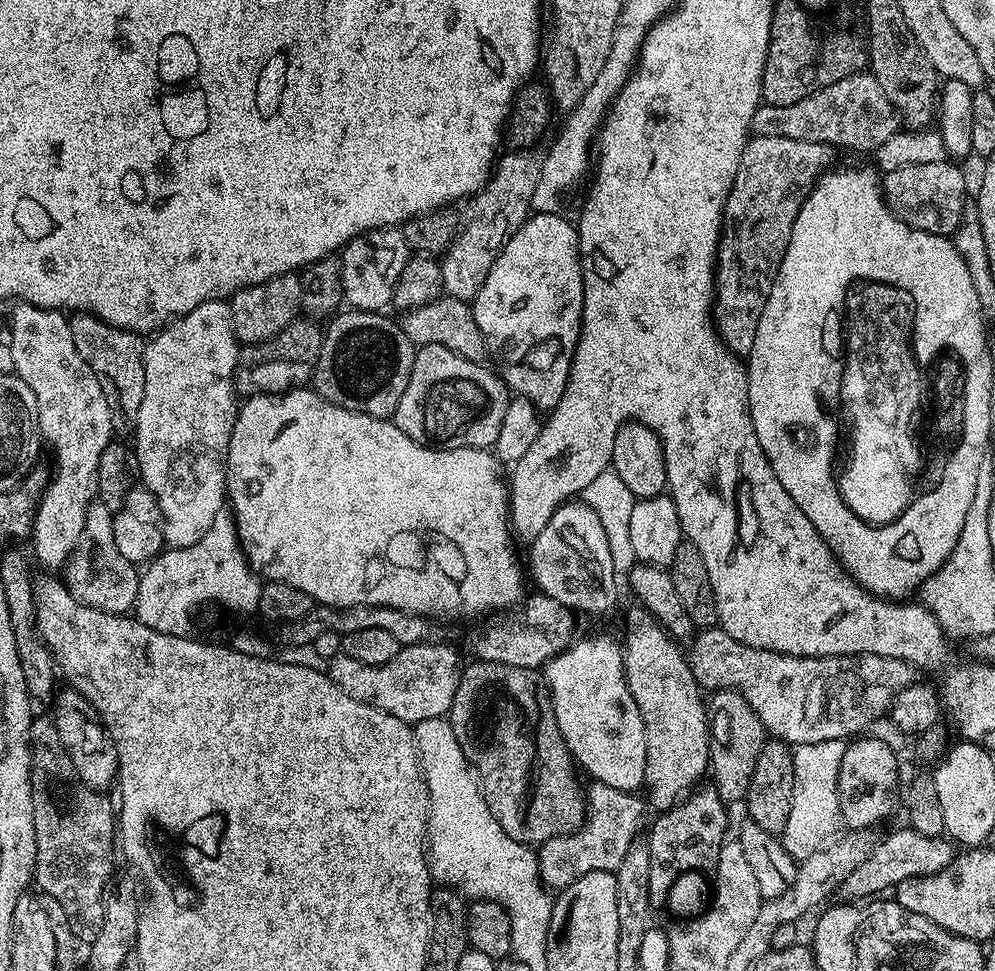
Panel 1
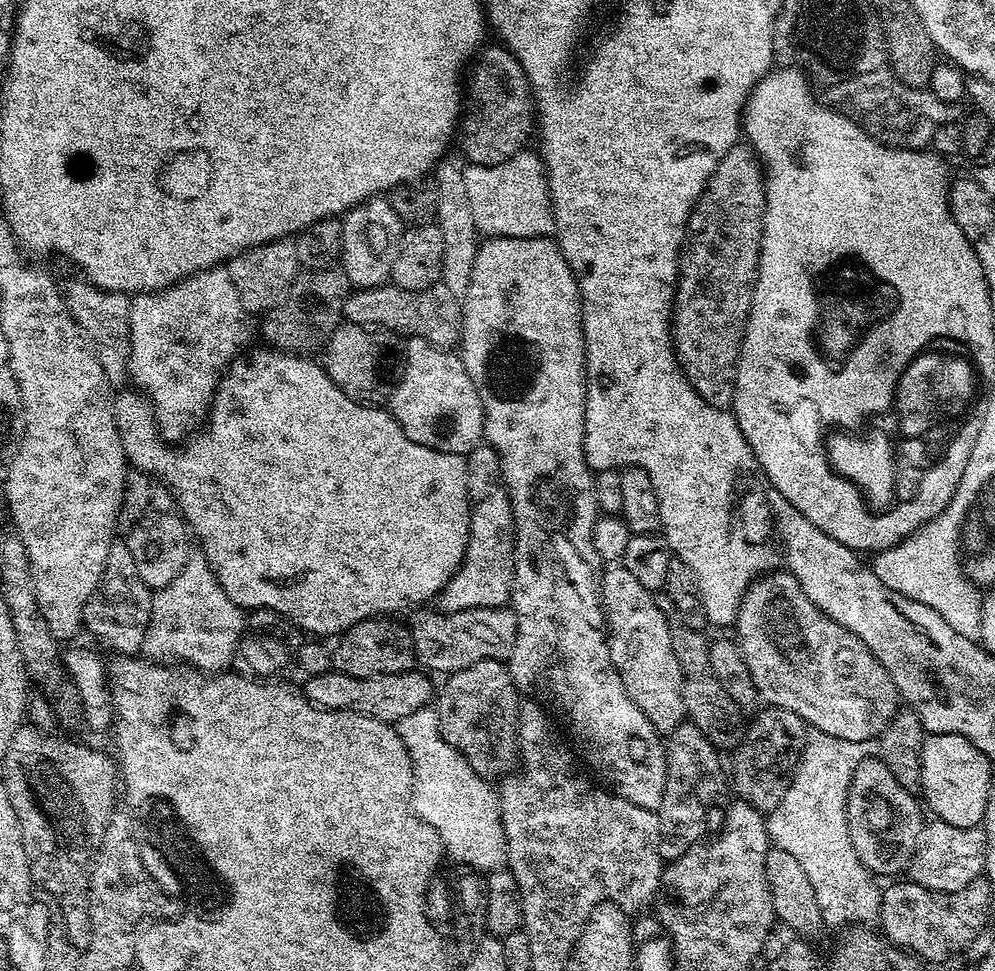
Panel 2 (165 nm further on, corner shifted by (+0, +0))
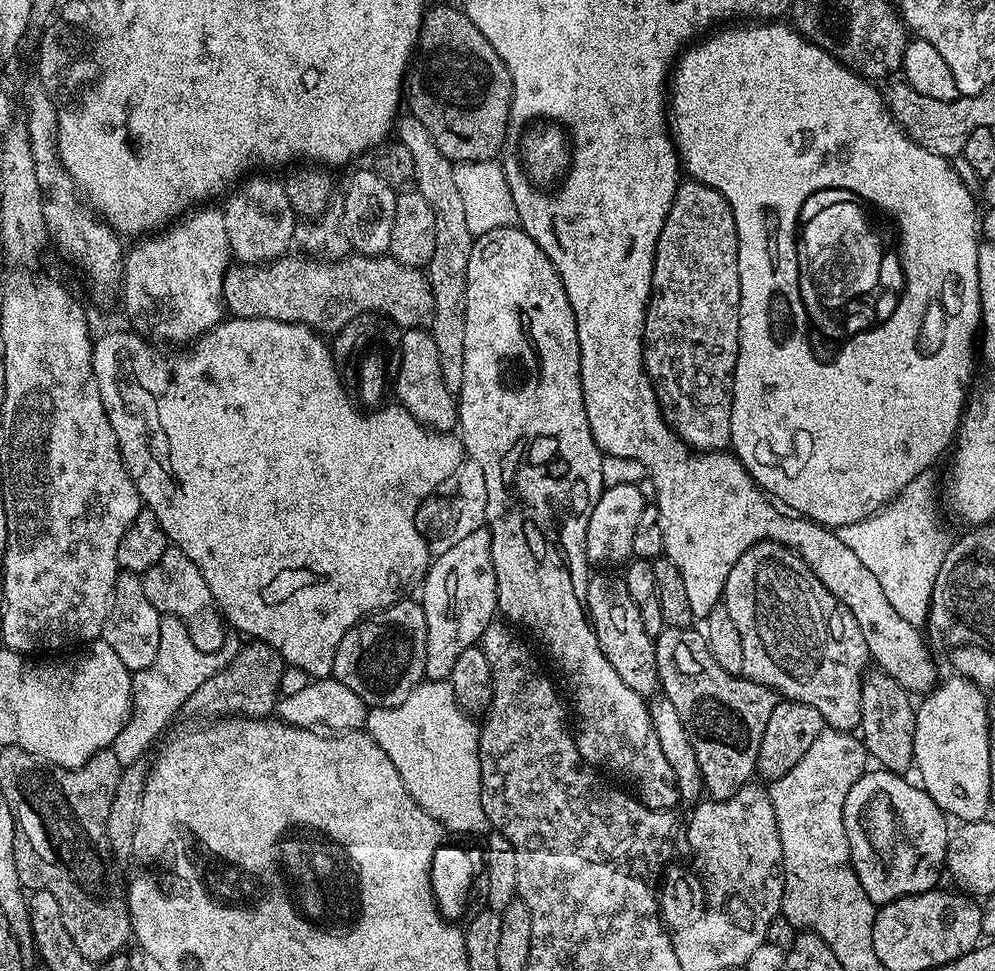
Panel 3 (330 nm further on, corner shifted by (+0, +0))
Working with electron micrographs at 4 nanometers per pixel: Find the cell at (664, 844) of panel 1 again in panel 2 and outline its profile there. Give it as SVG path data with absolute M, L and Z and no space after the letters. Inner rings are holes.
M691 722L679 724L666 740L666 786L662 794L662 806L658 809L660 817L660 857L666 862L677 860L690 846L705 839L704 831L708 828L708 815L712 808L720 804L724 791L729 791L730 780L726 775L726 764L720 761L721 753L708 741L706 734L698 730Z

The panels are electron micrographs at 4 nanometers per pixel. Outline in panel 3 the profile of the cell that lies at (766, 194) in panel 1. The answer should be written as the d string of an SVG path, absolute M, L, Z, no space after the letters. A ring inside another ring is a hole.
M688 178L676 190L654 254L652 293L644 319L644 370L659 389L664 419L693 450L718 452L731 445L732 379L738 362L740 279L734 214L717 188Z

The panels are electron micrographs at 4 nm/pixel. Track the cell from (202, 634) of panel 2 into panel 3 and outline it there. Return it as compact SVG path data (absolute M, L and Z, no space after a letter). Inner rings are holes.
M175 616L161 617L157 657L146 670L133 673L131 714L110 749L122 768L143 759L146 750L163 732L168 722L179 715L180 708L186 699L190 698L190 694L194 694L207 678L213 677L235 658L240 649L240 642L233 637L226 637L217 651L206 653L194 646L185 621Z

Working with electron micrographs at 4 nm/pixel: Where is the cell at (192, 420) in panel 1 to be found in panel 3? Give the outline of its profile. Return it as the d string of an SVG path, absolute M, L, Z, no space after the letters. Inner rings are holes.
M200 206L197 207L195 210L189 211L187 215L185 215L183 218L177 219L175 223L171 225L167 230L161 231L159 234L148 234L145 235L143 238L137 239L135 241L136 244L133 246L133 248L129 247L127 249L126 255L124 257L124 283L122 285L122 300L124 296L124 312L126 315L128 315L128 320L130 323L131 331L145 337L145 338L151 338L153 341L161 342L160 340L165 340L166 343L172 344L168 346L188 346L191 345L192 341L196 339L197 336L201 336L202 334L206 334L209 332L210 329L213 328L214 325L221 323L225 319L226 316L226 309L224 306L224 274L228 271L230 267L230 249L228 247L228 239L226 238L226 222L224 221L224 213L221 211L219 207L217 208L208 208L212 206Z

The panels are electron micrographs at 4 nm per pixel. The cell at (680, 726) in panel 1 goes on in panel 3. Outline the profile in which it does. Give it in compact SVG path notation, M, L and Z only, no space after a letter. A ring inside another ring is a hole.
M593 575L586 590L586 607L596 629L598 646L602 654L606 654L606 662L618 670L618 678L622 678L630 690L641 694L655 693L660 683L656 669L656 641L646 634L646 626L642 626L642 614L630 598L623 579L619 575Z

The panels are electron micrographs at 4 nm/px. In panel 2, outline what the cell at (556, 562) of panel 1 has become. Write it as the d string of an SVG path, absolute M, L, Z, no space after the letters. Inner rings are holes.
M494 236L485 239L477 247L474 258L474 270L470 274L470 286L462 297L462 331L458 345L458 355L466 366L466 374L474 382L484 407L484 440L500 455L500 470L502 484L512 500L512 519L516 529L516 553L514 558L514 578L512 579L512 598L510 607L516 614L518 634L514 642L512 655L506 663L508 673L521 693L531 694L537 701L549 700L558 711L564 715L568 723L567 735L576 739L575 747L580 747L579 755L601 776L599 779L615 795L626 798L626 802L634 802L634 806L642 806L646 810L656 812L662 806L662 794L666 786L666 751L665 741L661 733L642 714L642 710L626 694L622 686L622 678L616 673L612 664L612 655L606 639L606 613L600 602L598 591L598 573L602 568L599 554L594 550L592 535L594 522L598 515L596 507L596 478L584 457L584 423L586 422L586 390L588 389L588 367L584 357L584 323L580 313L580 291L576 275L562 254L560 245L555 239L542 238L506 238Z

